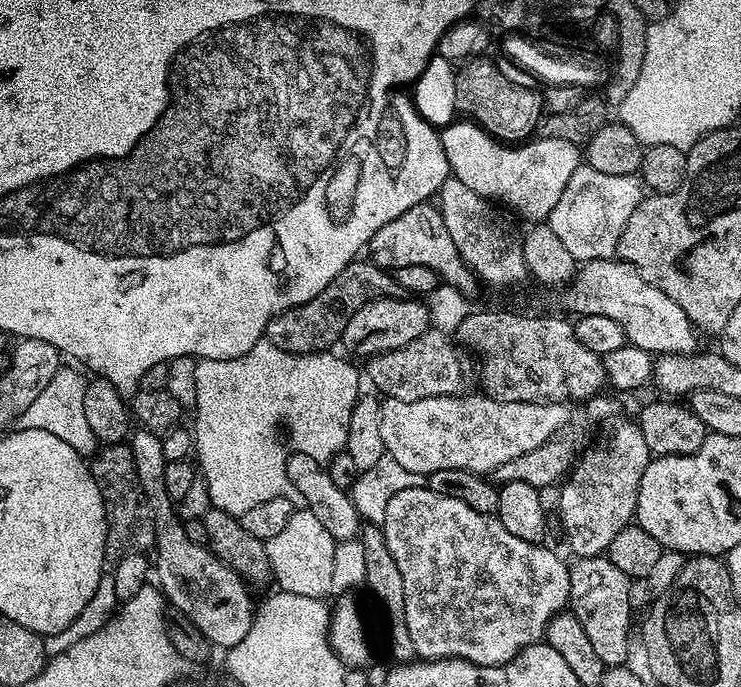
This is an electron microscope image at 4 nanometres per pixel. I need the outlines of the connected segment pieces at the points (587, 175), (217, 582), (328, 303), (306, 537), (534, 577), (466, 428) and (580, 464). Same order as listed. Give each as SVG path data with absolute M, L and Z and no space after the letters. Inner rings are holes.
M584 162L570 174L570 182L566 182L566 190L562 190L562 198L558 198L558 206L554 206L546 223L578 262L611 260L630 214L634 214L645 195L639 175L602 174L602 170L594 170Z
M136 430L131 433L130 447L134 454L134 466L138 470L140 488L148 499L148 507L152 509L156 523L154 576L160 579L159 591L164 593L165 601L175 611L186 614L186 618L194 622L194 626L208 639L209 645L216 647L217 644L221 650L233 648L242 642L242 638L246 638L252 625L254 603L248 597L249 585L241 580L234 569L226 567L213 552L209 552L205 545L195 544L186 538L186 530L177 516L174 501L166 494L164 471L168 461L163 457L161 437Z
M357 258L351 264L346 265L342 274L322 290L322 294L314 294L310 302L302 302L274 318L264 331L265 337L278 349L289 352L292 355L314 355L335 349L335 344L341 343L346 326L362 306L366 306L375 300L381 300L383 296L399 297L402 289L391 271L373 264L371 259Z
M305 508L295 509L285 529L265 541L264 549L270 560L272 577L283 592L305 595L306 598L325 599L333 591L332 575L337 541L326 526Z
M427 486L401 490L387 503L386 516L382 525L386 546L390 546L390 554L394 554L394 562L398 562L398 570L402 573L402 582L406 586L406 630L410 630L410 639L414 642L417 657L426 660L469 660L482 666L498 666L505 664L519 654L523 648L531 644L539 644L545 639L548 622L559 612L565 611L570 592L569 565L563 564L544 544L522 542L522 538L514 538L506 526L497 520L495 515L478 514L478 510L470 510L466 502L458 502L458 498L446 498L446 494L434 494Z
M487 394L464 395L418 398L418 402L381 399L382 442L385 453L392 455L406 470L425 478L434 470L466 470L492 474L498 466L502 466L502 462L510 462L510 458L518 458L518 454L526 454L542 446L542 442L551 440L568 420L569 405L564 402L531 404L521 400L494 400Z
M639 423L620 424L612 441L596 452L596 468L588 468L583 458L575 461L566 479L559 485L560 528L568 539L568 548L573 557L599 556L607 553L610 538L618 534L636 515L638 486L648 461L653 459L652 451L642 438Z

